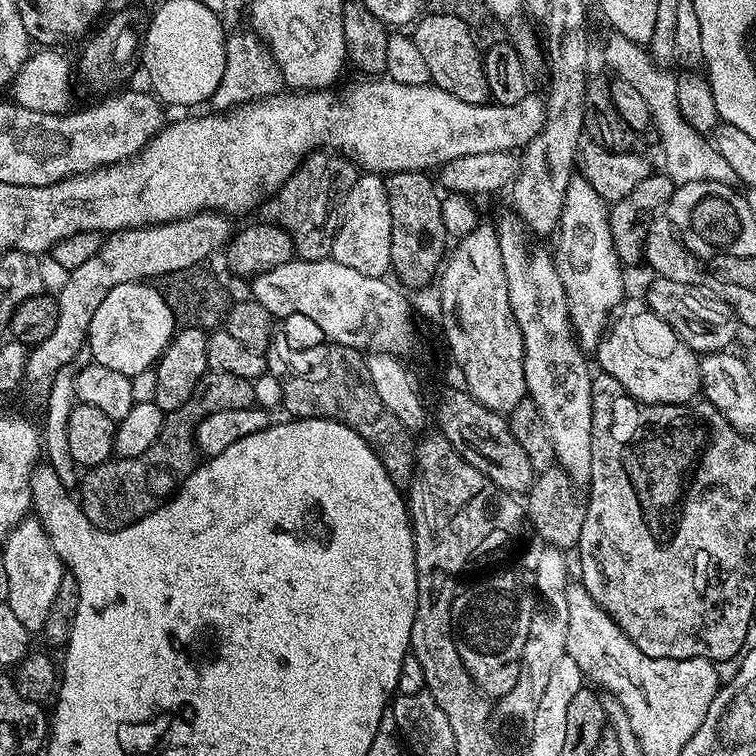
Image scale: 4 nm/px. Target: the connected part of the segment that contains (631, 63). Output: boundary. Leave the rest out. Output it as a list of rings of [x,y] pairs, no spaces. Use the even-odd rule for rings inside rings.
[[[612,34],[604,44],[604,60],[613,68],[615,75],[634,86],[645,98],[649,106],[651,127],[660,135],[660,148],[664,151],[663,171],[672,180],[673,185],[690,182],[722,182],[735,185],[737,183],[734,169],[730,162],[722,158],[715,143],[706,138],[705,133],[698,131],[682,114],[678,104],[678,86],[681,81],[667,67],[653,60],[647,47],[641,46],[622,35]]]

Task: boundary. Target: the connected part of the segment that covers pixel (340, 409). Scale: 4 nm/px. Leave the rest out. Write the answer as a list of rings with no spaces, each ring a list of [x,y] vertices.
[[[278,334],[273,335],[271,337],[271,343],[268,345],[268,349],[266,351],[266,355],[268,358],[268,372],[272,373],[276,376],[278,382],[281,383],[282,386],[282,394],[284,395],[283,401],[283,411],[288,411],[287,415],[292,418],[299,418],[302,420],[336,420],[339,424],[344,424],[350,430],[354,430],[364,441],[367,442],[368,445],[372,447],[376,452],[376,457],[380,459],[382,462],[382,466],[386,471],[388,471],[388,476],[392,481],[396,483],[398,486],[404,486],[411,481],[412,473],[414,471],[414,440],[411,440],[409,429],[404,428],[402,426],[402,422],[398,422],[398,418],[394,418],[394,414],[390,414],[390,410],[386,410],[386,406],[382,406],[382,398],[378,398],[378,394],[374,390],[374,386],[372,383],[368,382],[364,384],[364,388],[360,385],[360,380],[356,376],[351,376],[350,373],[344,372],[348,368],[348,364],[346,361],[340,357],[341,349],[336,346],[329,347],[329,352],[327,352],[324,348],[308,348],[305,352],[299,352],[296,348],[291,348],[290,345],[287,344],[286,341],[283,340],[282,337],[278,336]]]

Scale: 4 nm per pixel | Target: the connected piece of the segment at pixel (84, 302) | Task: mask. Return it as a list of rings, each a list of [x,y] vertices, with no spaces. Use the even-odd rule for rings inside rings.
[[[195,212],[181,220],[172,220],[169,224],[149,224],[143,228],[124,228],[121,232],[113,232],[101,243],[98,254],[78,270],[67,273],[63,278],[64,285],[56,296],[58,306],[58,322],[54,326],[50,338],[35,345],[28,353],[28,365],[24,371],[26,389],[32,396],[47,397],[55,382],[56,372],[72,364],[71,360],[86,348],[90,318],[94,318],[94,310],[102,306],[102,298],[114,290],[114,286],[152,282],[171,272],[194,268],[205,263],[211,252],[225,247],[234,235],[234,227],[227,215],[219,212]]]

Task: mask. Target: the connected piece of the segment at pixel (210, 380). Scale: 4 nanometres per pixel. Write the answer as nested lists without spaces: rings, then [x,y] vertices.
[[[208,372],[201,378],[196,387],[196,393],[189,398],[178,410],[167,413],[164,418],[164,428],[158,434],[154,446],[146,450],[146,454],[134,458],[111,458],[96,467],[89,467],[83,473],[79,481],[80,492],[78,499],[80,507],[84,509],[86,518],[99,528],[105,528],[108,532],[115,532],[117,528],[125,528],[142,518],[146,518],[154,510],[158,510],[179,489],[185,478],[197,467],[198,453],[196,450],[196,428],[211,412],[217,412],[223,408],[251,408],[256,404],[253,381],[246,378],[238,378],[234,374],[222,374],[221,372]]]

